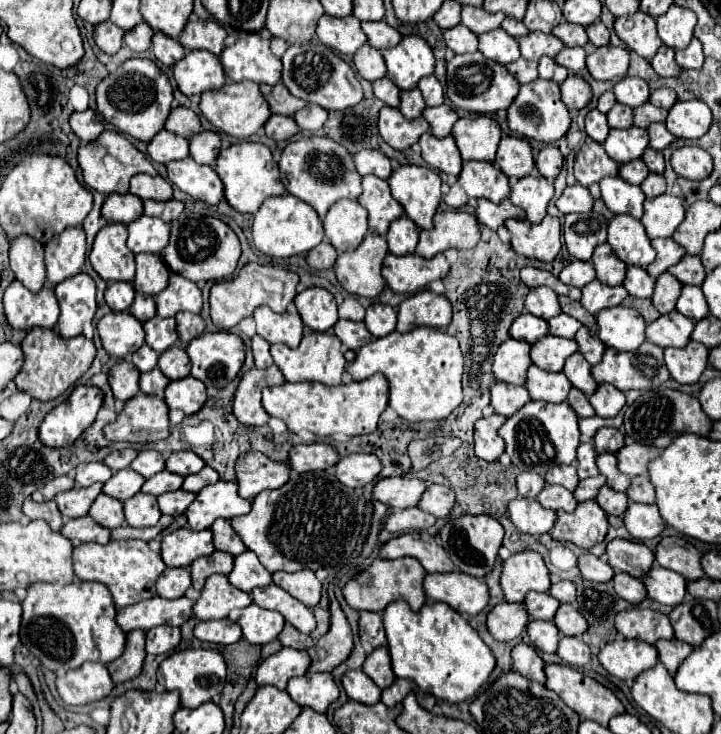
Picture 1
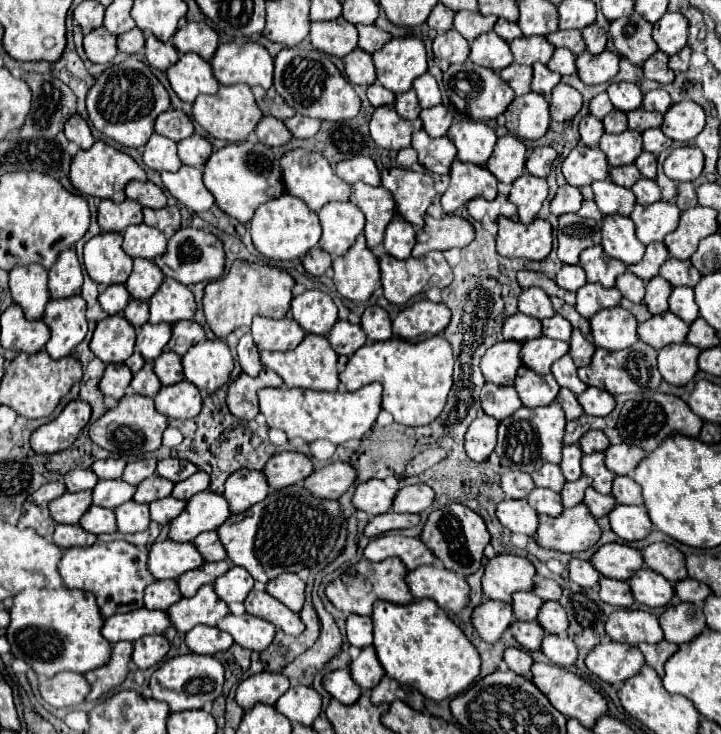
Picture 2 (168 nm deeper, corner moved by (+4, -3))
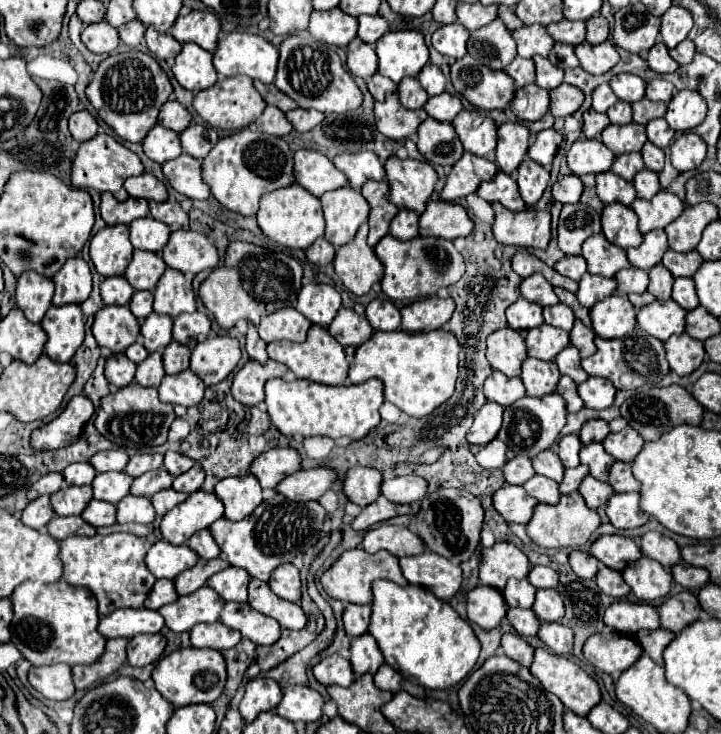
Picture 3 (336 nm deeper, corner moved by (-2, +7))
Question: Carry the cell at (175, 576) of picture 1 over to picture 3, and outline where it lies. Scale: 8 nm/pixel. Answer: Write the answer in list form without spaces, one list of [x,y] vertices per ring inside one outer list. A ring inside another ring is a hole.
[[[156,580],[154,588],[150,590],[146,602],[144,602],[144,608],[150,608],[150,610],[158,610],[160,606],[166,606],[166,604],[172,604],[178,600],[178,594],[176,594],[176,588],[174,588],[174,582],[172,580]]]

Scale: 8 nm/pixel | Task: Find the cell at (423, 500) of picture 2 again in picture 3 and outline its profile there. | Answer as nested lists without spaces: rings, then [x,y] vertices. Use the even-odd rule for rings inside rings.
[[[398,476],[390,480],[382,480],[380,492],[390,500],[398,504],[410,504],[414,500],[422,500],[426,494],[426,480],[420,476]]]

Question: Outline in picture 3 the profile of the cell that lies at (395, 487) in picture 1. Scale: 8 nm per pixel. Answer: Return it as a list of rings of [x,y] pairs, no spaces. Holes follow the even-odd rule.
[[[356,466],[346,472],[342,478],[342,492],[346,498],[358,506],[368,506],[380,496],[382,474],[374,468]]]

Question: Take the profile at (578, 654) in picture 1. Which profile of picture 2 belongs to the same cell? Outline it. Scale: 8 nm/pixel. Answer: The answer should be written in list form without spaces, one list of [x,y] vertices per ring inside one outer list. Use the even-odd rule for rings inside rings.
[[[548,634],[542,642],[542,652],[550,658],[552,664],[556,666],[572,666],[578,658],[578,650],[576,650],[576,644],[568,638],[568,636],[554,636],[554,634]]]

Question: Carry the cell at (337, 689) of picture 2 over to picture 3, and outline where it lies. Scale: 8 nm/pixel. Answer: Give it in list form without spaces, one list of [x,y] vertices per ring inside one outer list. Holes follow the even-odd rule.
[[[332,654],[322,658],[314,668],[312,668],[314,678],[324,684],[338,684],[338,686],[350,686],[354,682],[354,672],[352,666],[346,658],[342,658],[340,654]]]

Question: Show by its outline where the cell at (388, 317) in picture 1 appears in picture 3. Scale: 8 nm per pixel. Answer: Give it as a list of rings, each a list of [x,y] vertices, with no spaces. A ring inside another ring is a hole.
[[[372,300],[366,308],[366,318],[374,330],[398,330],[400,310],[390,300]]]

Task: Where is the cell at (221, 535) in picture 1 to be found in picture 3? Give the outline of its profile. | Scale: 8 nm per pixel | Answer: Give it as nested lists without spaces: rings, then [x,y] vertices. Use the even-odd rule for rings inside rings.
[[[202,530],[202,532],[194,534],[194,538],[188,540],[188,546],[190,546],[192,552],[196,552],[200,558],[206,558],[206,560],[212,560],[212,558],[220,556],[218,544],[214,542],[210,530]]]

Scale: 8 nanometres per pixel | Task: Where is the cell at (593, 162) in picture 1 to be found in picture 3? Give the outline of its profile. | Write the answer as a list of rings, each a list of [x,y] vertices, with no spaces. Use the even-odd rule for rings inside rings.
[[[582,138],[572,144],[568,150],[568,168],[576,176],[584,174],[600,174],[600,172],[582,172],[582,170],[610,170],[614,162],[614,154],[600,142],[600,140],[588,140]]]

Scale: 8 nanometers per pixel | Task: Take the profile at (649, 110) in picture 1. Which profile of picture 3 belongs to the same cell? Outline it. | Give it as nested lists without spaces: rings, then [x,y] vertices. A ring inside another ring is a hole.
[[[642,98],[632,104],[634,110],[634,122],[646,124],[652,118],[662,118],[666,114],[666,104],[664,102],[650,102],[648,98]]]

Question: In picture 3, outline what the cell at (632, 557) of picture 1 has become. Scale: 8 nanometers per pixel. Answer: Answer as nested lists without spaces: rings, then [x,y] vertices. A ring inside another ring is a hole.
[[[606,534],[592,542],[590,556],[594,556],[604,566],[622,572],[630,562],[636,562],[642,556],[642,552],[638,550],[638,544],[632,538]]]

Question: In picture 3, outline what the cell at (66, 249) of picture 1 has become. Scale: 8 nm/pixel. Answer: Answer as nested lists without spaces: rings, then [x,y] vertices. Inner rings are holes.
[[[70,258],[60,272],[54,276],[56,292],[54,292],[54,306],[66,304],[82,304],[88,300],[92,292],[92,274],[90,266],[80,258]]]

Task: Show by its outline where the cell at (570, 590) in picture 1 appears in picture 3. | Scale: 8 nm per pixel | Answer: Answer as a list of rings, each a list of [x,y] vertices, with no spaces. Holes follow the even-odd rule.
[[[532,566],[528,582],[536,588],[554,588],[558,584],[558,572],[554,572],[548,566]]]

